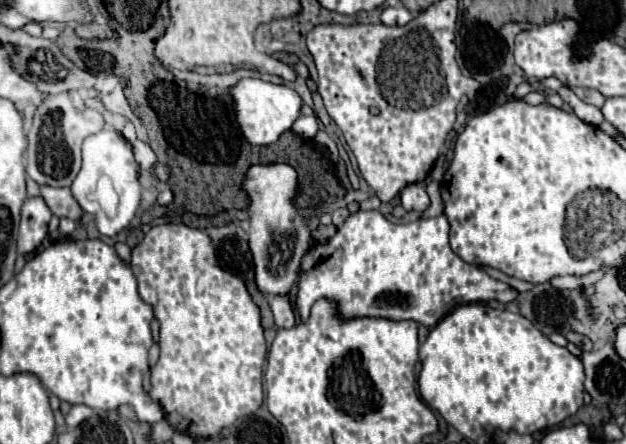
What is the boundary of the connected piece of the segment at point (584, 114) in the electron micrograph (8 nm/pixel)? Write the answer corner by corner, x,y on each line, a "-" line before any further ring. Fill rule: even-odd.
550,78
550,80
546,82
546,86
550,86
550,90
554,90
554,92
558,92
558,94
562,96
562,100
568,102
568,104
574,108
574,114
576,114
580,120
584,120
584,122
588,122
588,124
592,124
592,126
600,126
600,124
604,122
604,116
602,116
600,108
582,102
582,100
580,100
574,92
570,92
560,80

